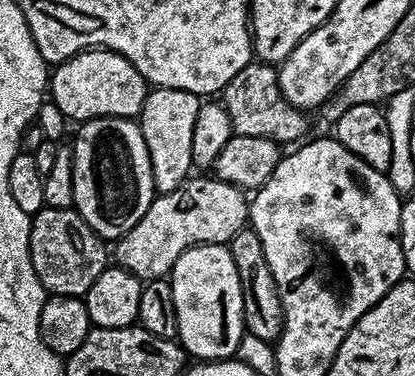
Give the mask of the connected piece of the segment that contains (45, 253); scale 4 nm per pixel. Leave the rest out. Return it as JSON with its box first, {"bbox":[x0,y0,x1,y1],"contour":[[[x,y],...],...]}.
{"bbox":[30,207,110,298],"contour":[[[45,207],[32,217],[30,263],[45,294],[83,298],[90,291],[90,287],[94,287],[94,279],[98,279],[98,275],[102,275],[102,271],[109,268],[110,249],[104,245],[107,245],[105,238],[99,237],[75,208]]]}

